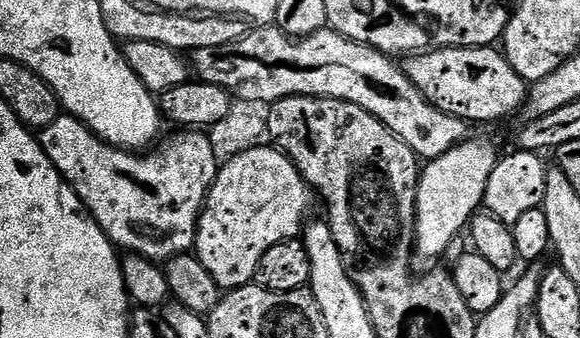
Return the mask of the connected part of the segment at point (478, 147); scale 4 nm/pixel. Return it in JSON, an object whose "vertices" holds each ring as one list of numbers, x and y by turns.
{"vertices":[[470,138,447,150,447,154,428,161,420,169,415,233,415,252,418,257,443,255,452,246,453,239,464,228,466,231,467,225,482,207,487,178,491,178,491,170,495,170,498,159,499,152,487,141]]}

